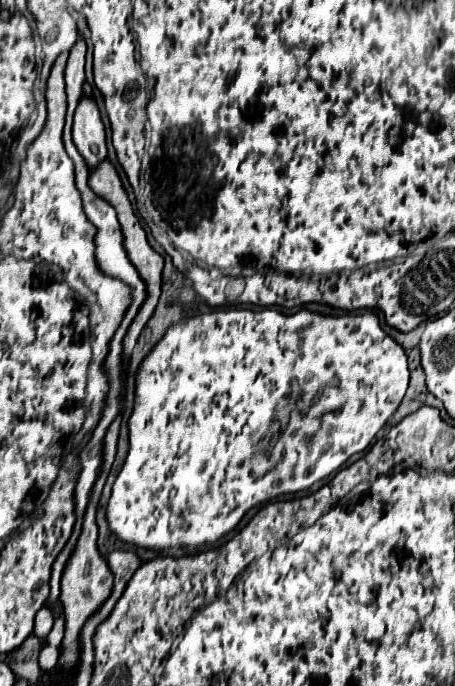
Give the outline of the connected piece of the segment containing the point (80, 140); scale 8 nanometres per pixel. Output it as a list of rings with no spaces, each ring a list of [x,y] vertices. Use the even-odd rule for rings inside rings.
[[[82,96],[76,112],[74,112],[74,126],[72,138],[90,168],[106,158],[106,140],[104,140],[104,124],[100,120],[98,106],[92,98]]]

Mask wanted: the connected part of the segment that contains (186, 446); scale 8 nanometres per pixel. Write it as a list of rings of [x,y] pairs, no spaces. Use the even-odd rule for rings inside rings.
[[[220,310],[220,312],[210,312],[210,314],[194,314],[194,316],[192,316],[192,318],[182,318],[182,320],[180,320],[180,322],[178,322],[178,324],[174,324],[174,326],[170,326],[170,328],[168,328],[168,332],[166,332],[166,334],[164,334],[164,338],[162,338],[162,340],[160,340],[160,342],[158,342],[158,344],[156,344],[156,346],[154,346],[154,350],[152,350],[152,352],[150,352],[150,354],[148,354],[148,356],[146,356],[146,358],[144,358],[144,362],[142,362],[142,364],[140,364],[140,370],[138,370],[138,376],[136,376],[136,402],[138,402],[138,404],[136,404],[136,406],[134,406],[134,412],[132,412],[132,416],[130,416],[130,424],[128,424],[128,426],[130,426],[130,452],[128,452],[128,458],[126,458],[126,462],[124,462],[124,468],[122,468],[122,472],[120,472],[120,474],[118,474],[118,478],[116,478],[116,482],[114,482],[114,488],[112,488],[112,496],[110,496],[110,504],[108,504],[108,514],[106,514],[106,516],[108,516],[108,522],[110,522],[110,528],[112,528],[112,530],[114,530],[114,532],[116,532],[116,534],[118,534],[118,538],[120,538],[120,540],[124,540],[124,542],[130,542],[130,544],[136,544],[136,546],[140,546],[140,548],[154,548],[154,550],[170,550],[170,548],[178,548],[178,546],[202,546],[202,544],[210,544],[210,542],[216,542],[216,540],[218,540],[218,538],[222,538],[222,536],[224,536],[224,534],[226,534],[226,532],[230,532],[230,530],[234,530],[234,528],[236,528],[236,524],[238,524],[238,522],[240,522],[240,520],[242,520],[242,516],[244,516],[244,514],[246,514],[246,512],[248,512],[248,510],[250,510],[250,508],[254,508],[254,506],[260,506],[260,504],[264,504],[264,502],[268,502],[268,500],[270,500],[270,498],[278,498],[278,496],[282,496],[282,494],[294,494],[294,492],[298,492],[298,490],[306,490],[306,488],[310,488],[310,486],[312,486],[312,484],[316,484],[316,482],[318,482],[318,480],[322,480],[322,478],[326,478],[326,476],[330,476],[330,474],[332,474],[332,472],[336,472],[336,470],[338,470],[338,468],[340,468],[340,466],[342,466],[342,464],[344,464],[344,462],[346,462],[346,460],[348,460],[348,458],[350,458],[350,456],[354,456],[354,454],[358,454],[358,452],[362,452],[362,450],[364,450],[364,448],[366,448],[366,446],[368,446],[368,444],[370,444],[370,442],[372,442],[372,438],[374,438],[374,436],[376,436],[376,432],[378,432],[378,430],[380,430],[380,428],[382,428],[382,426],[384,426],[384,424],[386,424],[386,420],[388,420],[388,418],[390,418],[390,416],[392,416],[392,414],[394,414],[394,412],[396,412],[396,408],[398,408],[398,404],[400,404],[400,400],[402,400],[402,398],[404,398],[404,392],[406,392],[406,388],[408,388],[408,362],[406,362],[406,352],[404,352],[404,348],[402,348],[402,346],[400,346],[400,344],[396,344],[396,342],[394,342],[394,340],[392,340],[392,338],[390,338],[390,336],[388,336],[388,334],[386,334],[386,332],[384,332],[384,330],[382,330],[382,328],[380,328],[380,324],[378,324],[378,316],[376,316],[376,314],[360,314],[360,316],[338,316],[338,318],[334,318],[334,316],[320,316],[320,314],[314,314],[314,312],[308,312],[308,310],[300,310],[300,312],[296,312],[296,314],[288,314],[288,316],[286,316],[286,314],[280,314],[280,312],[276,312],[276,310],[260,310],[260,312],[252,312],[252,310]],[[288,392],[292,392],[292,400],[290,400],[290,408],[286,408],[286,410],[288,410],[288,412],[290,412],[290,414],[288,414],[288,424],[286,424],[286,428],[282,428],[282,442],[284,442],[284,440],[286,440],[286,438],[288,438],[288,436],[290,436],[290,420],[292,420],[292,422],[294,422],[294,418],[290,418],[290,416],[292,416],[292,412],[294,412],[294,402],[306,402],[306,400],[312,400],[312,416],[304,416],[304,428],[300,428],[300,432],[296,432],[296,444],[292,444],[292,442],[290,442],[290,444],[282,444],[282,456],[280,456],[280,458],[278,458],[278,460],[272,460],[272,458],[270,458],[270,460],[266,460],[266,462],[256,462],[256,450],[258,450],[258,448],[262,448],[262,442],[260,442],[260,438],[262,438],[262,436],[264,436],[264,434],[266,434],[266,430],[268,430],[268,420],[270,420],[270,414],[274,414],[274,408],[278,408],[278,406],[288,406]],[[256,396],[276,396],[276,398],[274,398],[274,400],[272,400],[272,402],[266,402],[266,400],[262,400],[262,410],[260,410],[260,414],[258,414],[258,412],[256,412],[256,402],[258,402],[258,400],[256,400]]]

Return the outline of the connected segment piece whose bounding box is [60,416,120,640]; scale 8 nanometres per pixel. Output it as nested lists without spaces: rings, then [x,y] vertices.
[[[120,416],[112,422],[108,434],[106,434],[106,442],[104,442],[104,468],[102,474],[92,490],[90,496],[90,504],[86,510],[86,518],[84,518],[84,530],[82,536],[78,540],[78,546],[72,554],[72,558],[68,560],[68,566],[64,570],[62,576],[62,594],[60,594],[60,602],[64,608],[64,618],[66,618],[66,630],[70,632],[70,640],[80,640],[80,626],[84,626],[84,620],[88,620],[88,616],[92,616],[92,612],[96,612],[96,608],[100,608],[100,604],[104,604],[104,600],[108,600],[108,592],[112,592],[112,572],[108,568],[108,562],[98,554],[96,548],[96,538],[98,538],[98,526],[94,520],[96,514],[96,506],[98,506],[98,498],[102,494],[102,486],[106,482],[106,476],[110,472],[110,466],[114,462],[114,454],[116,454],[116,440],[118,440],[118,430],[120,430]]]

